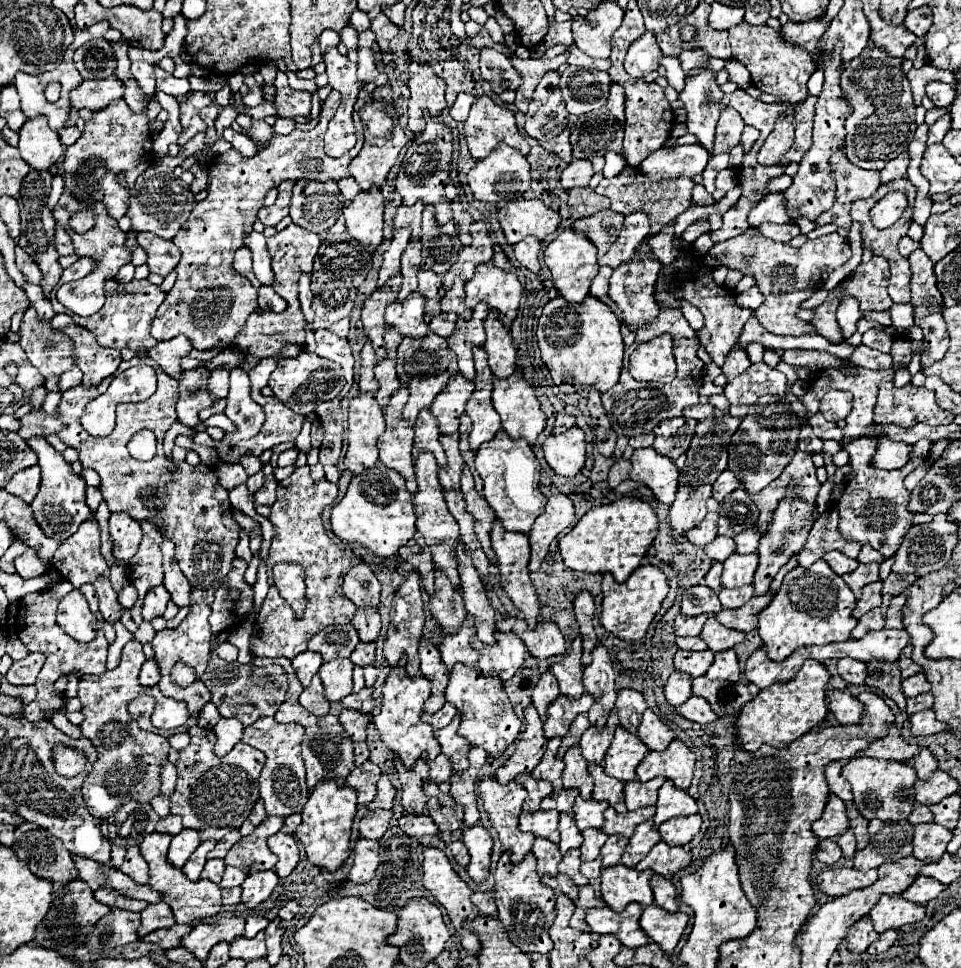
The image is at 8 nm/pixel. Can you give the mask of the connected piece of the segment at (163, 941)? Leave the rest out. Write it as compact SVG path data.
M174 924L172 928L162 928L158 932L152 932L150 936L146 936L144 940L146 942L154 942L158 944L160 948L164 950L170 950L170 948L176 948L180 946L182 938L192 930L192 926L180 926L180 924Z

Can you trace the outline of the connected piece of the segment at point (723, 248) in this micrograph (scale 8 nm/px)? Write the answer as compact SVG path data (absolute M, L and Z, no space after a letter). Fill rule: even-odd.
M750 228L746 234L736 236L734 240L726 240L722 244L714 244L710 250L712 256L716 256L726 268L736 268L744 274L752 274L756 278L756 284L760 292L764 294L764 304L754 312L754 316L760 320L760 324L780 336L802 336L802 334L814 334L810 328L810 322L804 322L796 316L796 310L800 308L800 302L810 298L816 290L820 290L830 276L834 268L844 264L852 252L846 238L834 234L820 236L816 240L808 240L802 248L792 248L782 242L774 242L764 238L758 230Z

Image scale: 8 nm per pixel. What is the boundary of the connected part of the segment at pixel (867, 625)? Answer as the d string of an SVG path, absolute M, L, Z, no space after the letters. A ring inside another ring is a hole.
M889 594L882 596L882 604L878 608L868 611L862 620L858 620L858 626L852 630L852 638L862 638L864 634L868 634L870 630L881 630L885 626L885 613L892 596Z

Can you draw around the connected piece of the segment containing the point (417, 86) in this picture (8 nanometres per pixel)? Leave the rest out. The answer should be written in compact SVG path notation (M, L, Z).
M424 65L422 72L409 75L408 87L410 99L408 104L408 127L413 133L420 133L425 128L425 120L422 112L426 108L422 106L436 106L436 110L430 110L437 116L447 106L445 100L446 83L437 76L432 68Z

